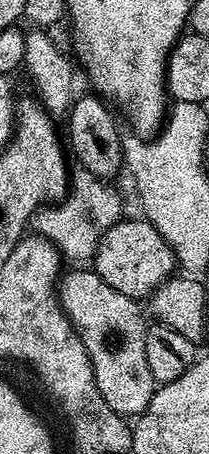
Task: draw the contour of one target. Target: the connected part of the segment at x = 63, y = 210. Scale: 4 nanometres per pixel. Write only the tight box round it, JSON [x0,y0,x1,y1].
[31,168,123,262]

